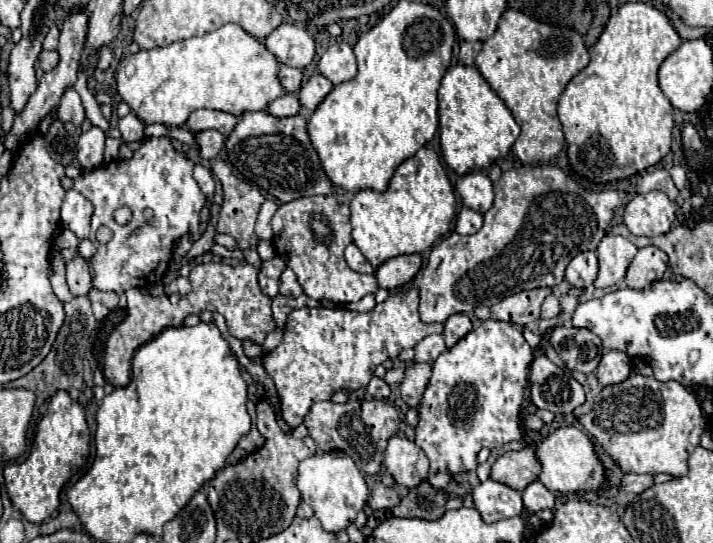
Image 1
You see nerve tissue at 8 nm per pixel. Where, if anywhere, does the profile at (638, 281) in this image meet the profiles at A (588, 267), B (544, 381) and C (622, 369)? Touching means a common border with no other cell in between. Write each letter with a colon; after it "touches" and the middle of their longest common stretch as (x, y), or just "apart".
A: apart
B: apart
C: apart

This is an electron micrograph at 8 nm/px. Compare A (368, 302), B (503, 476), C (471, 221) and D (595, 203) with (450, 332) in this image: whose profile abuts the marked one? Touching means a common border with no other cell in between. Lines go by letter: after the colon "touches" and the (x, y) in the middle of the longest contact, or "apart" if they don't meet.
A: apart
B: apart
C: apart
D: touches (456, 313)

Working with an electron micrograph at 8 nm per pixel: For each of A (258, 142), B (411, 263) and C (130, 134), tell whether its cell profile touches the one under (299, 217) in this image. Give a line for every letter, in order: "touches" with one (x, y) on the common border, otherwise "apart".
A: touches (309, 196)
B: touches (376, 280)
C: apart

